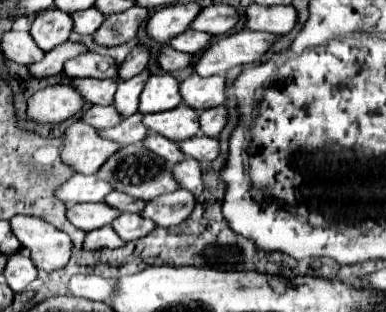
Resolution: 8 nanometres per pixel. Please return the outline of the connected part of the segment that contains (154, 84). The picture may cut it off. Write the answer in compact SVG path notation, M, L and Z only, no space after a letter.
M159 73L159 75L151 75L147 79L147 85L141 93L141 113L159 113L159 111L167 111L173 109L177 105L181 105L183 101L179 99L179 83L175 77L171 77L169 73Z

